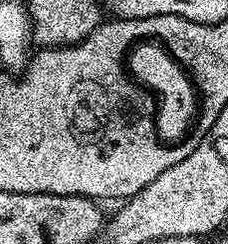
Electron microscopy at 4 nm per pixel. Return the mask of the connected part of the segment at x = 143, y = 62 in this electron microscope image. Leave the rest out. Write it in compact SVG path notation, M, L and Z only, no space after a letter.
M146 40L135 44L128 53L125 66L130 77L155 99L155 126L157 135L167 144L175 144L185 140L189 131L194 127L199 113L199 98L192 77L188 71L179 66L178 62L163 48L160 43Z

